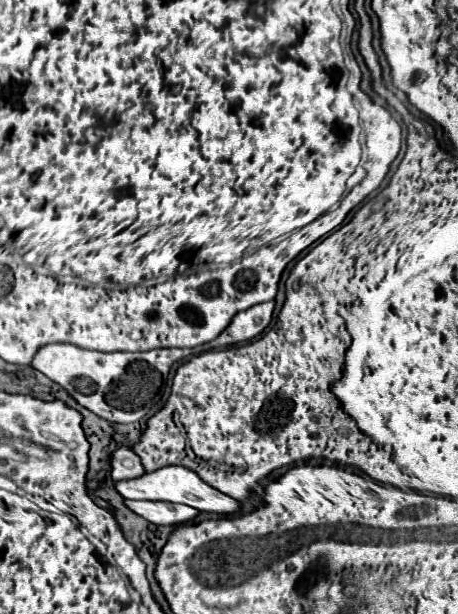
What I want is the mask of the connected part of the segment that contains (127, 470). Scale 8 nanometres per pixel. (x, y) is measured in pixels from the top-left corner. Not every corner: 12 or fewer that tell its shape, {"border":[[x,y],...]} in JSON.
{"border":[[132,449],[110,455],[114,481],[140,477],[144,467]]}

